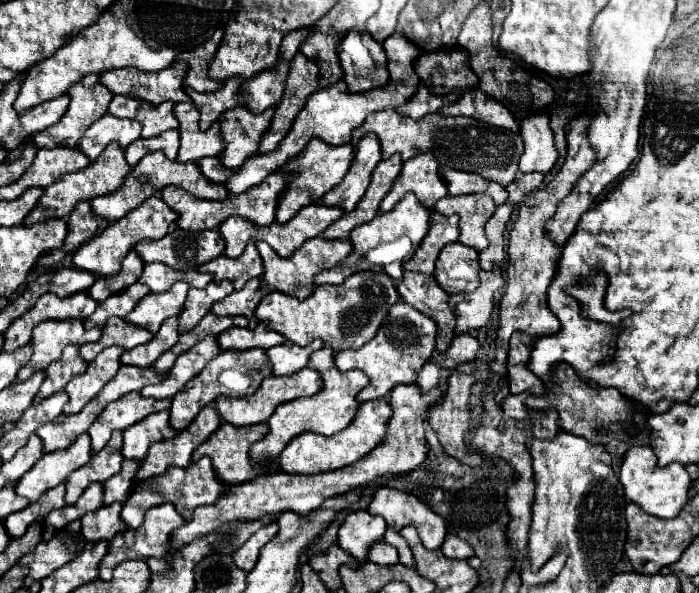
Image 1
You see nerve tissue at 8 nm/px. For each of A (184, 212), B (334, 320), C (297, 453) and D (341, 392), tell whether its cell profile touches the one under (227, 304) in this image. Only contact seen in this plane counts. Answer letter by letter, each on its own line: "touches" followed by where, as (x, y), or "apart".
A: apart
B: touches (256, 307)
C: apart
D: apart

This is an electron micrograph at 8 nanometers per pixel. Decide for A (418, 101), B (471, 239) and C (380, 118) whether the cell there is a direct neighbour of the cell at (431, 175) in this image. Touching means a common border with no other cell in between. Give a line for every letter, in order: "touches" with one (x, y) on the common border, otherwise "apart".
A: apart
B: touches (437, 201)
C: touches (424, 153)

